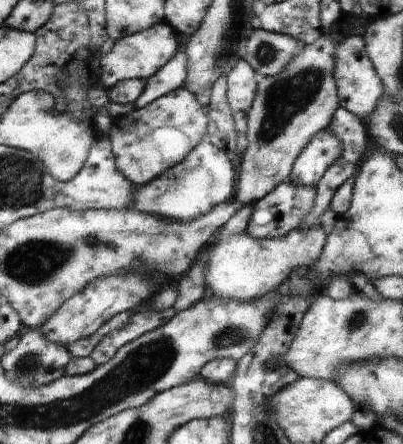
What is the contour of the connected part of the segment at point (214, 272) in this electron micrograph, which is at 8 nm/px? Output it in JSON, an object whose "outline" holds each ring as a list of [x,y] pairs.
{"outline":[[[319,225],[306,231],[301,228],[279,238],[256,239],[248,234],[240,234],[217,241],[209,249],[206,284],[213,290],[214,296],[223,300],[247,302],[265,297],[276,292],[294,270],[313,267],[321,258],[327,237]]]}

